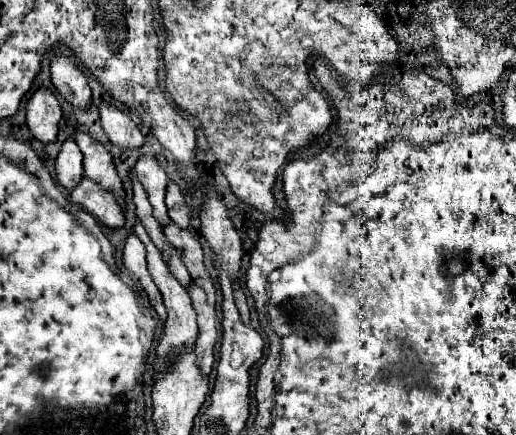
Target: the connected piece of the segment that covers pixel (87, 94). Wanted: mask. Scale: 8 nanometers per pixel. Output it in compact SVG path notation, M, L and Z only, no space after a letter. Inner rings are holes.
M63 54L53 56L51 60L51 82L61 92L63 98L67 98L77 108L87 108L91 100L91 88L87 84L87 78L83 70Z

